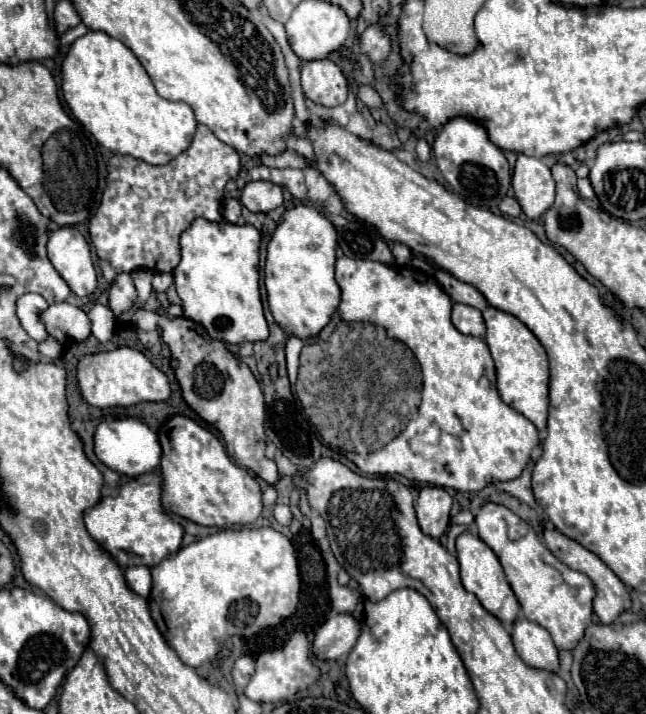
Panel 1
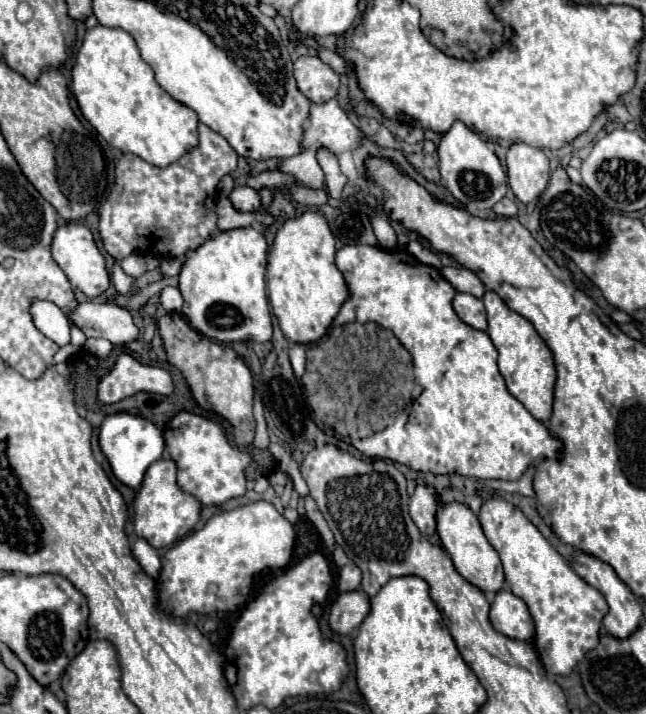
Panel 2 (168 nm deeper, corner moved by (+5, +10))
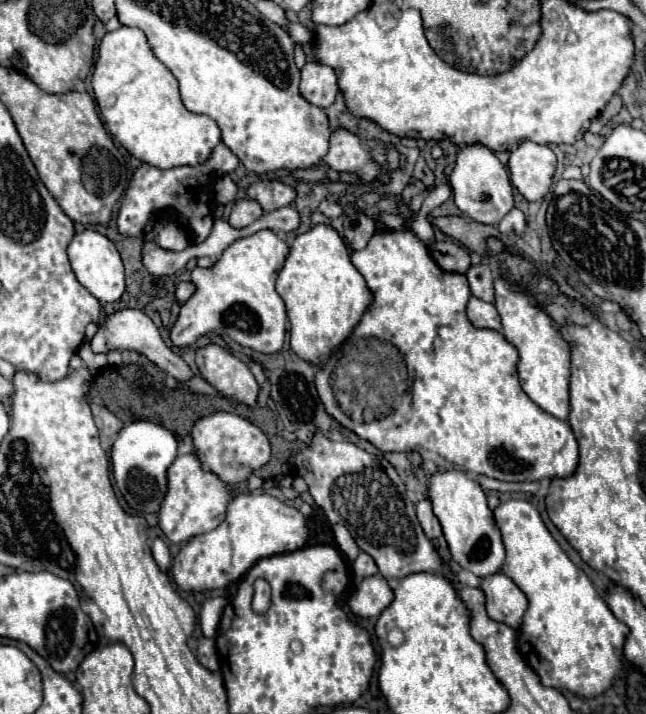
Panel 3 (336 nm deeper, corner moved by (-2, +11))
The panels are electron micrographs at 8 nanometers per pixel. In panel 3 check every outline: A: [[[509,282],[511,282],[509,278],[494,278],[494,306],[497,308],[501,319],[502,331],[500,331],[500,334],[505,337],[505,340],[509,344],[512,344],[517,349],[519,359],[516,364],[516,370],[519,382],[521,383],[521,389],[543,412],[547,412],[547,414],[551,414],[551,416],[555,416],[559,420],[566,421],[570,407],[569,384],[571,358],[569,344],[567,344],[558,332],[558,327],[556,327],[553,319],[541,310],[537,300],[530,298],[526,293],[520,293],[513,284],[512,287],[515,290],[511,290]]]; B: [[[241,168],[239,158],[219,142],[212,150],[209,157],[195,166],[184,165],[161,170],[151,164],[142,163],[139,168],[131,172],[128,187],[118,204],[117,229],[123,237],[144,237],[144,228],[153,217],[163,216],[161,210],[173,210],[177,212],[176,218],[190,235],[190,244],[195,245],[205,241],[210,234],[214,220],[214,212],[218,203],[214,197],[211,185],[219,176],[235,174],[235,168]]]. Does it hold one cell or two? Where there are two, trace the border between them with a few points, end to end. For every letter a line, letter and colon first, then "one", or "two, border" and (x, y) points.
A: one
B: one

